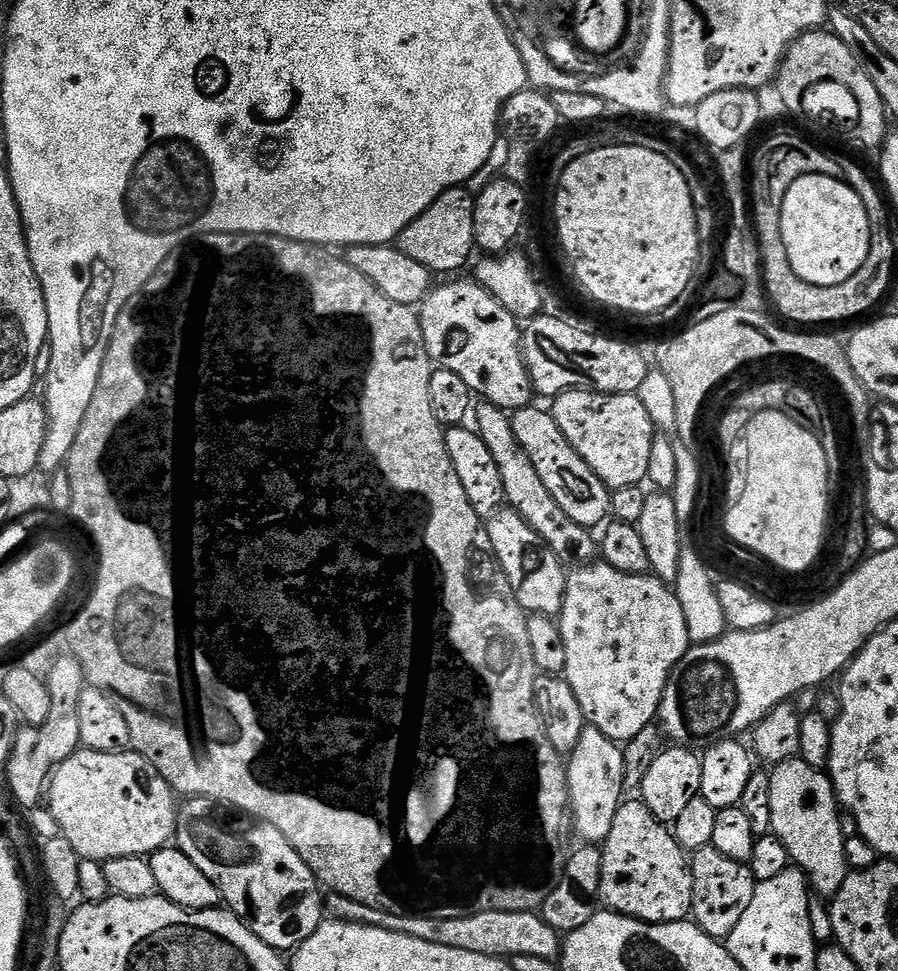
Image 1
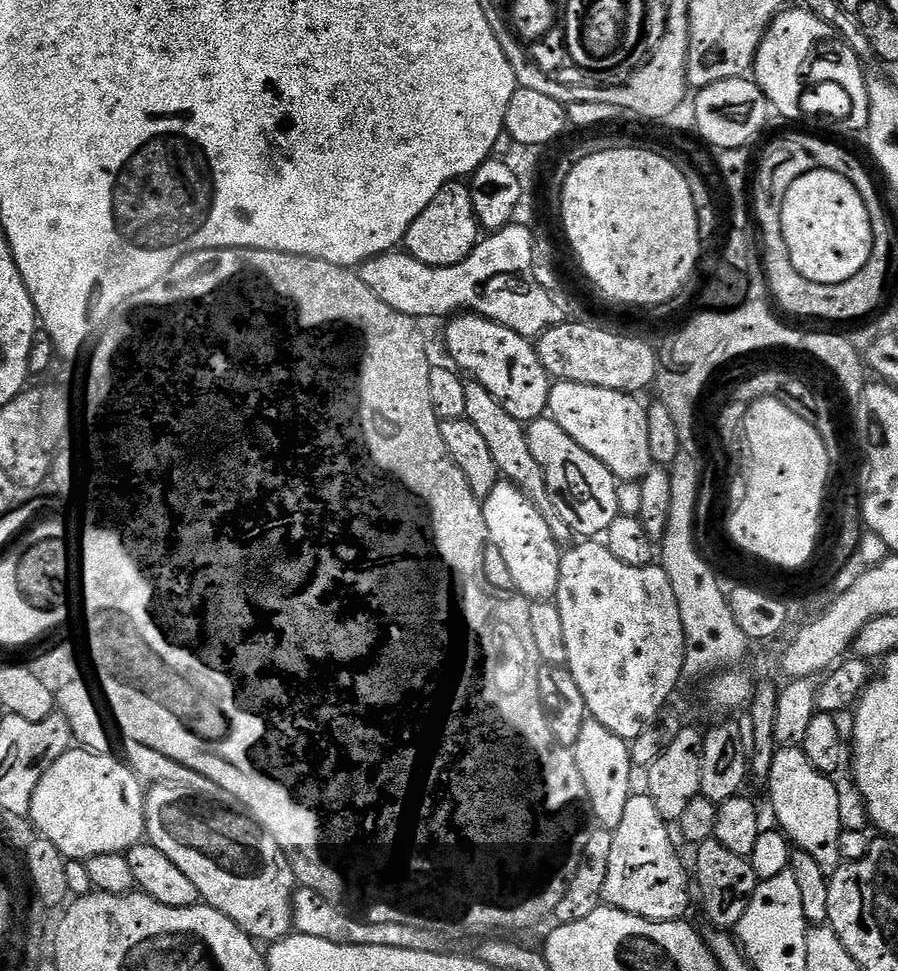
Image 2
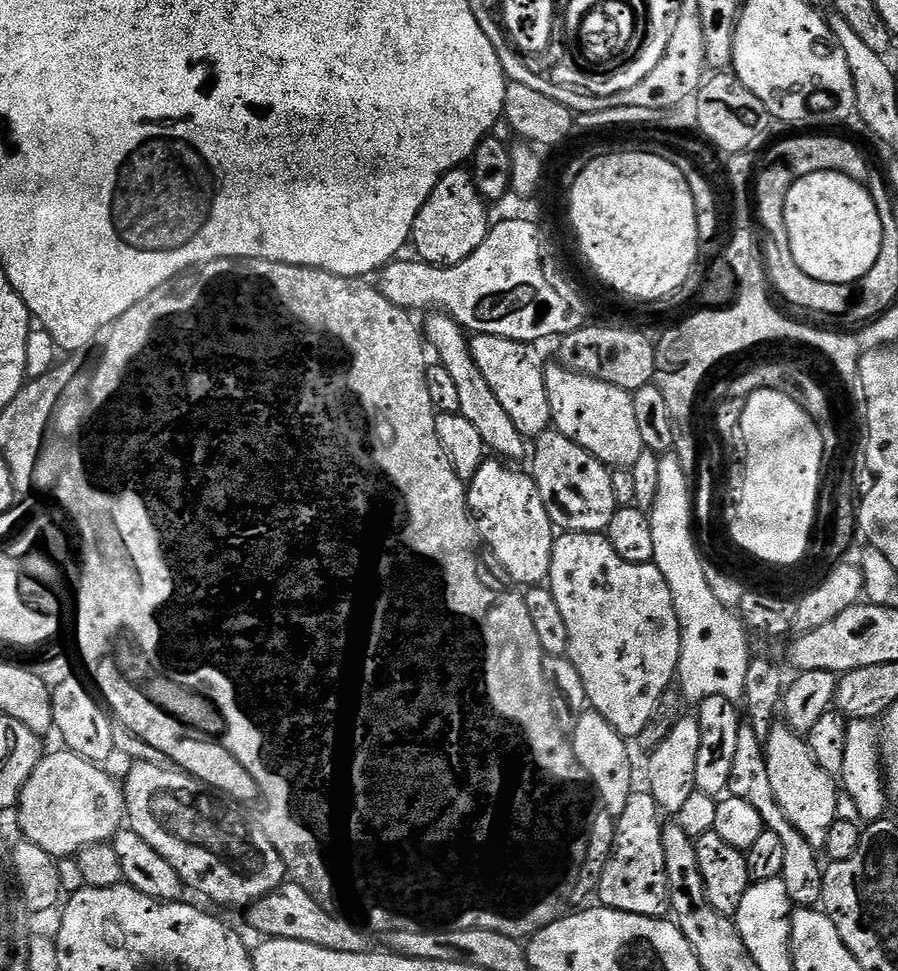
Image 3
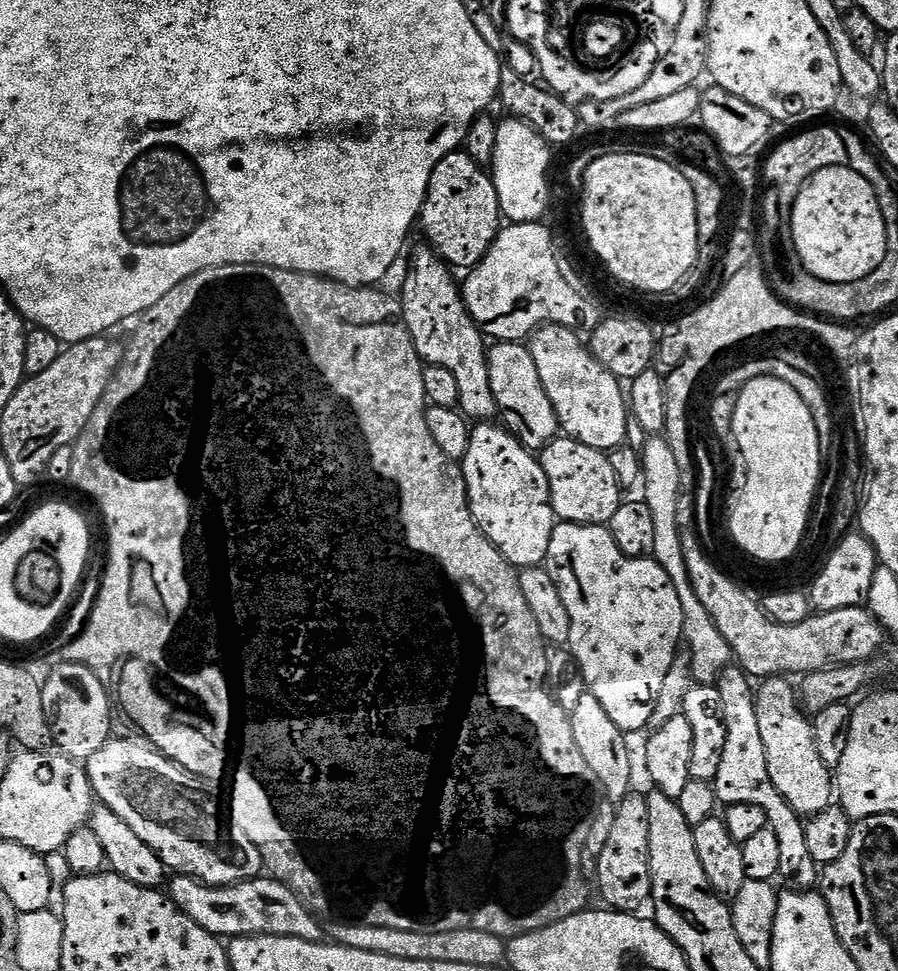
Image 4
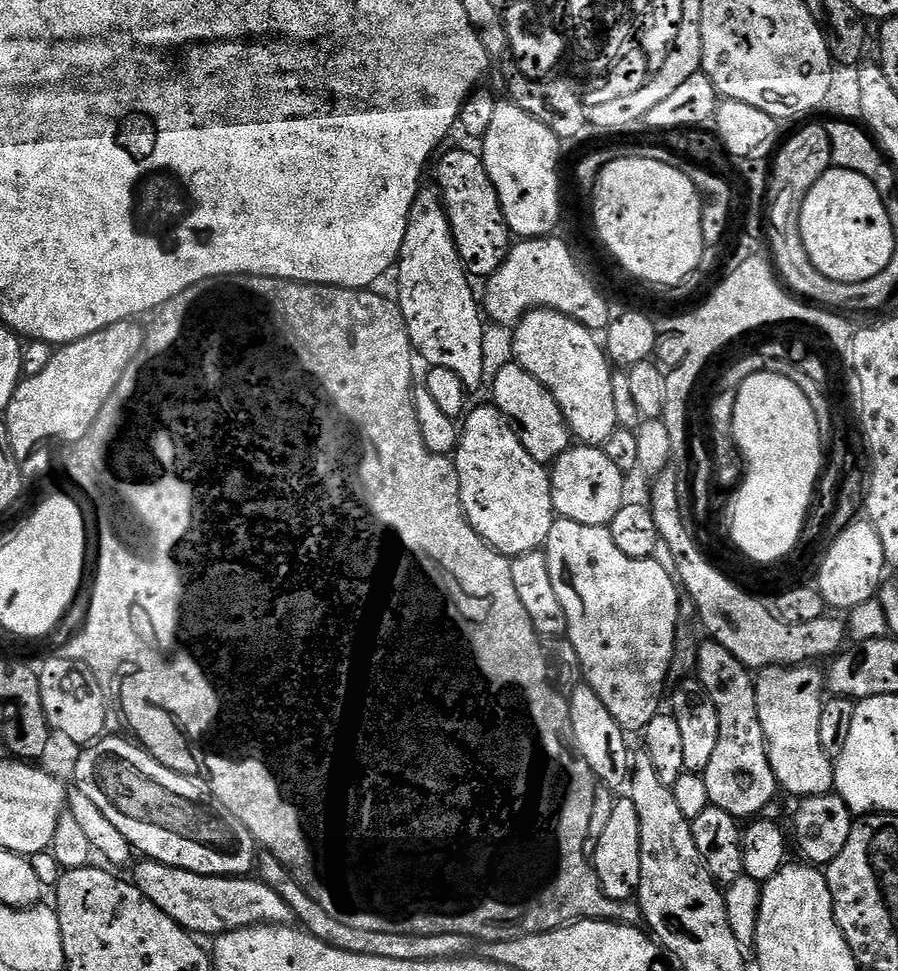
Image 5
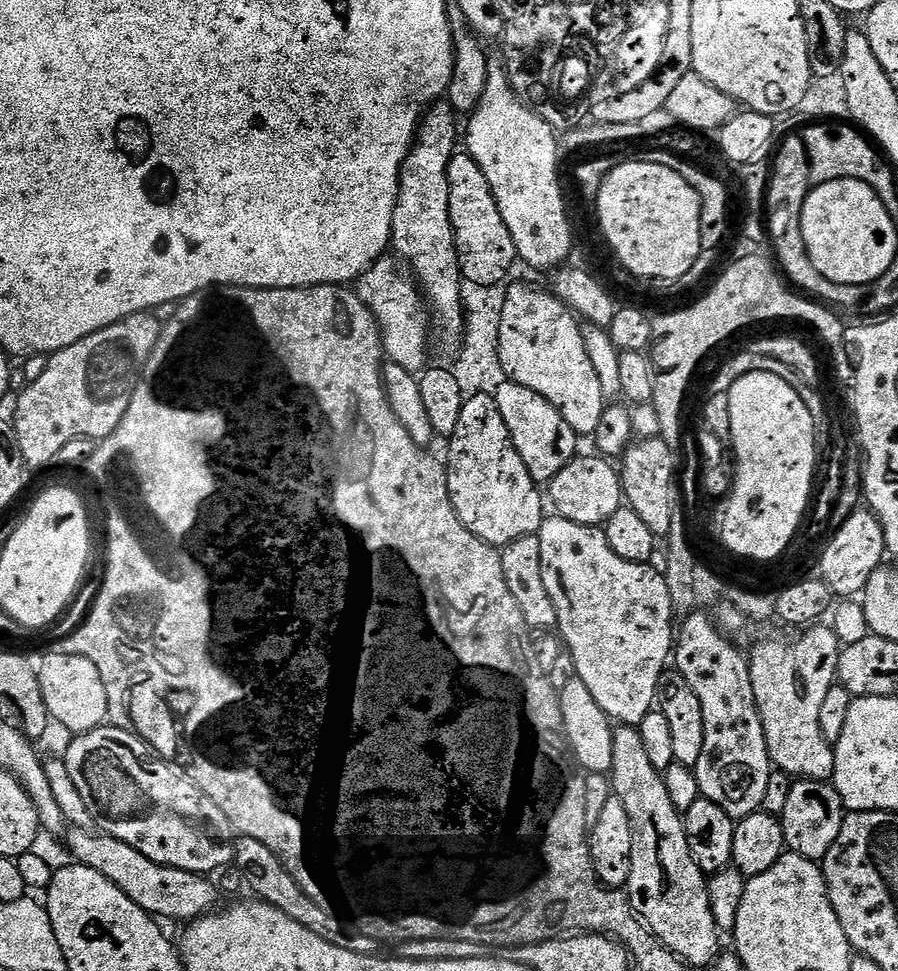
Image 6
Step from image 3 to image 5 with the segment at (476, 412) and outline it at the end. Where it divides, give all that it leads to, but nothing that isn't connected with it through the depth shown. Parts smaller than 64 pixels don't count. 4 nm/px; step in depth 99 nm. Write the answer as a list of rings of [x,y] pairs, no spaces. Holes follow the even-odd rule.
[[[421,187],[414,198],[400,259],[394,265],[394,276],[395,272],[394,296],[400,305],[415,355],[419,359],[421,356],[425,365],[458,374],[468,390],[484,384],[482,340],[486,320],[477,290],[475,292],[468,285],[468,271],[454,246],[444,201],[435,187]]]

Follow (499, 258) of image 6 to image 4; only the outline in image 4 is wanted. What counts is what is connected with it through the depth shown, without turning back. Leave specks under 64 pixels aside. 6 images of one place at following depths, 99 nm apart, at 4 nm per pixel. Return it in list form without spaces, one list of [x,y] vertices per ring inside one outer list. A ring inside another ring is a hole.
[[[457,150],[446,154],[438,166],[434,166],[434,174],[430,174],[430,186],[420,211],[419,227],[424,227],[424,236],[432,251],[437,252],[445,264],[453,269],[471,270],[476,268],[491,248],[502,227],[498,190],[494,186],[491,175],[486,171],[485,165],[474,162],[468,153]]]

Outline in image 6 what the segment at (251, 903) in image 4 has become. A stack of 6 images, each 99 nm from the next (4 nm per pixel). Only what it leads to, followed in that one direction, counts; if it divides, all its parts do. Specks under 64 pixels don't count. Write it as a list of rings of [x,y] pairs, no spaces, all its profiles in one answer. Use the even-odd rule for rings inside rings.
[[[72,828],[67,833],[66,841],[68,840],[68,848],[72,851],[71,859],[110,878],[110,882],[114,882],[118,890],[138,902],[138,906],[142,906],[142,910],[146,910],[151,916],[163,918],[165,921],[168,919],[191,922],[201,916],[207,916],[217,907],[216,888],[208,881],[211,879],[207,875],[150,862],[146,854],[134,850],[134,846],[126,846],[126,842],[118,838],[107,834],[91,836],[92,834],[87,828]]]

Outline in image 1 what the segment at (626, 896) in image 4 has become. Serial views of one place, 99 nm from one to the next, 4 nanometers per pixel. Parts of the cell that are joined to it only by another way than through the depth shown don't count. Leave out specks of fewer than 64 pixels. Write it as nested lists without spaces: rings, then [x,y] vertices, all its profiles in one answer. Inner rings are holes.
[[[625,799],[614,814],[614,826],[610,826],[610,834],[603,841],[602,882],[600,896],[607,907],[624,916],[632,916],[636,920],[644,920],[648,924],[673,924],[679,920],[687,920],[692,915],[692,866],[680,843],[671,831],[650,814],[643,799]]]

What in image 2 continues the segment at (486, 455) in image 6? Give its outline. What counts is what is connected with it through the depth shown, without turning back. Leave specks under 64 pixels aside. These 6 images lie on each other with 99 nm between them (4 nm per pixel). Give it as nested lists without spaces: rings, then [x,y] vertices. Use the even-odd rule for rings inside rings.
[[[498,482],[490,490],[488,496],[482,500],[482,519],[487,539],[496,547],[508,576],[512,579],[511,587],[519,592],[525,600],[535,602],[538,600],[551,601],[558,590],[558,574],[560,573],[560,557],[562,548],[556,545],[552,538],[552,530],[544,521],[539,510],[519,492],[517,485],[512,482]]]

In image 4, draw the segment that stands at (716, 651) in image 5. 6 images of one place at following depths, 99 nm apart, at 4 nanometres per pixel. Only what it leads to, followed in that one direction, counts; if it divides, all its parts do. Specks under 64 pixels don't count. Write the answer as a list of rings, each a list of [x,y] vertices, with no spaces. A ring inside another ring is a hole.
[[[729,666],[722,670],[716,679],[716,689],[722,698],[722,718],[726,722],[726,747],[722,750],[722,762],[714,781],[716,798],[721,805],[759,806],[766,810],[768,827],[778,834],[780,847],[779,879],[785,880],[789,889],[798,892],[811,892],[819,885],[822,875],[821,865],[810,858],[806,847],[805,821],[778,794],[774,778],[770,778],[770,766],[766,766],[766,746],[762,746],[762,733],[758,730],[758,710],[753,681],[739,666]]]

